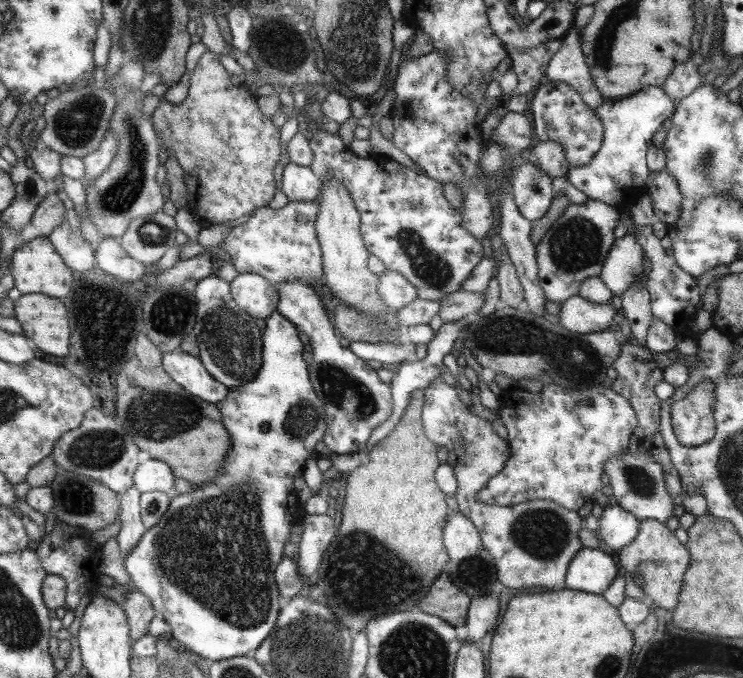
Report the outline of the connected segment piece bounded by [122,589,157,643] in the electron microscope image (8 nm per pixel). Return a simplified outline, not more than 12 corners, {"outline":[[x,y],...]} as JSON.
{"outline":[[138,589],[126,591],[123,608],[136,643],[157,614]]}

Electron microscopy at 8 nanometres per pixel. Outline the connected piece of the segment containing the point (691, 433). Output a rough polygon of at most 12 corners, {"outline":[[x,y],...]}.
{"outline":[[703,381],[671,406],[682,446],[714,438],[714,388]]}

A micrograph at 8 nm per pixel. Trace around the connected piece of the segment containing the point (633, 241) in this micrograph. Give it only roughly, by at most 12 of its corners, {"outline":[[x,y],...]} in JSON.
{"outline":[[626,233],[610,249],[599,276],[615,296],[644,270],[645,250]]}

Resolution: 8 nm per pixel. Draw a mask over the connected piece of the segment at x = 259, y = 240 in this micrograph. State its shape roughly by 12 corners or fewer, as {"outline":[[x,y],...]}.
{"outline":[[320,202],[256,209],[226,233],[239,273],[324,279]]}

